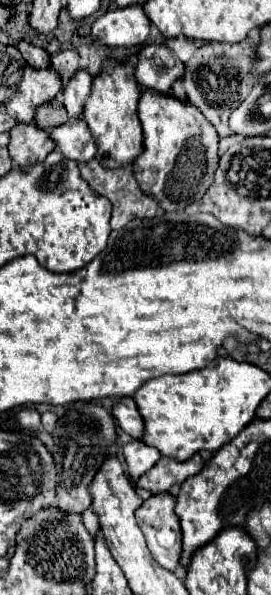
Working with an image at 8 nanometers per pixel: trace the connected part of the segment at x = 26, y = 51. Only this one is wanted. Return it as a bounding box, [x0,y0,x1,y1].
[17,41,49,69]

